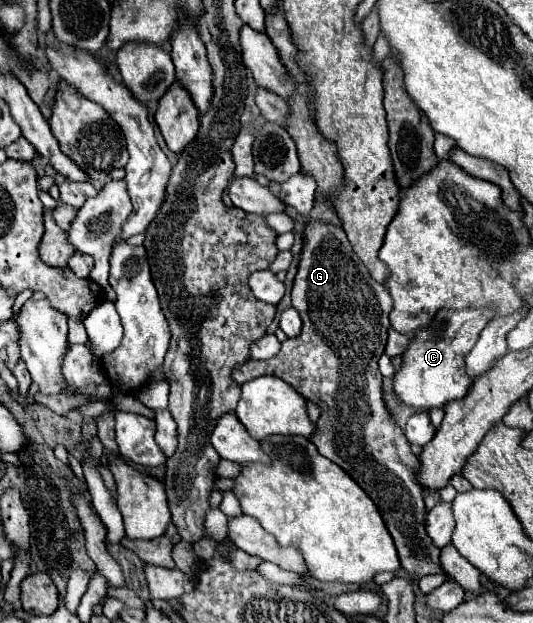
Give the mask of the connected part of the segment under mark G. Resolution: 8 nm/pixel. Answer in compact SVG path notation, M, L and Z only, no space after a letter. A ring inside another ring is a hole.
M310 221L304 227L304 245L292 287L292 307L304 321L302 333L286 339L280 353L272 359L246 361L234 371L234 379L246 383L264 373L276 375L308 401L320 405L322 415L316 423L318 431L312 435L312 443L368 491L368 497L380 507L400 565L416 577L444 573L438 559L440 549L430 545L424 529L424 491L414 475L420 467L418 457L410 451L402 429L396 427L382 399L378 359L386 347L392 297L384 285L370 277L364 263L352 251L342 227L324 221Z

